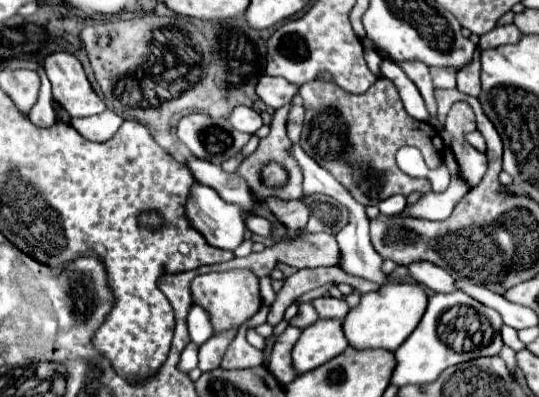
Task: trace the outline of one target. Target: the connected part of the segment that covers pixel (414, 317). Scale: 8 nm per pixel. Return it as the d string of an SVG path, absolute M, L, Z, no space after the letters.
M385 283L377 291L361 295L359 307L351 309L343 321L343 331L355 349L395 351L419 325L427 309L427 291L419 283Z

